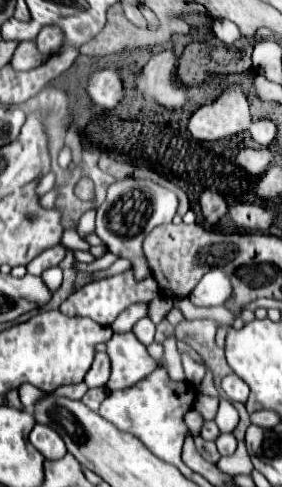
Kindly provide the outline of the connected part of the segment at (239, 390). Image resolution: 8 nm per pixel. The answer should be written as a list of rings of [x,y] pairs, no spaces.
[[[226,375],[224,379],[222,379],[222,395],[226,397],[226,399],[230,399],[230,401],[246,401],[248,399],[248,393],[250,393],[250,389],[248,389],[248,385],[246,383],[242,383],[242,379],[238,377],[238,375]]]

